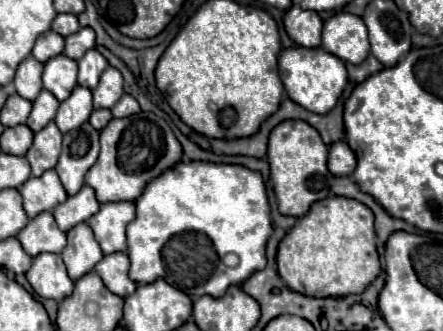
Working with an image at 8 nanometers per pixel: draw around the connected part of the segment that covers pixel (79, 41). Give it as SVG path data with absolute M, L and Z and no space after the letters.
M83 27L65 39L65 55L75 61L79 61L93 47L95 47L95 31L91 27Z

